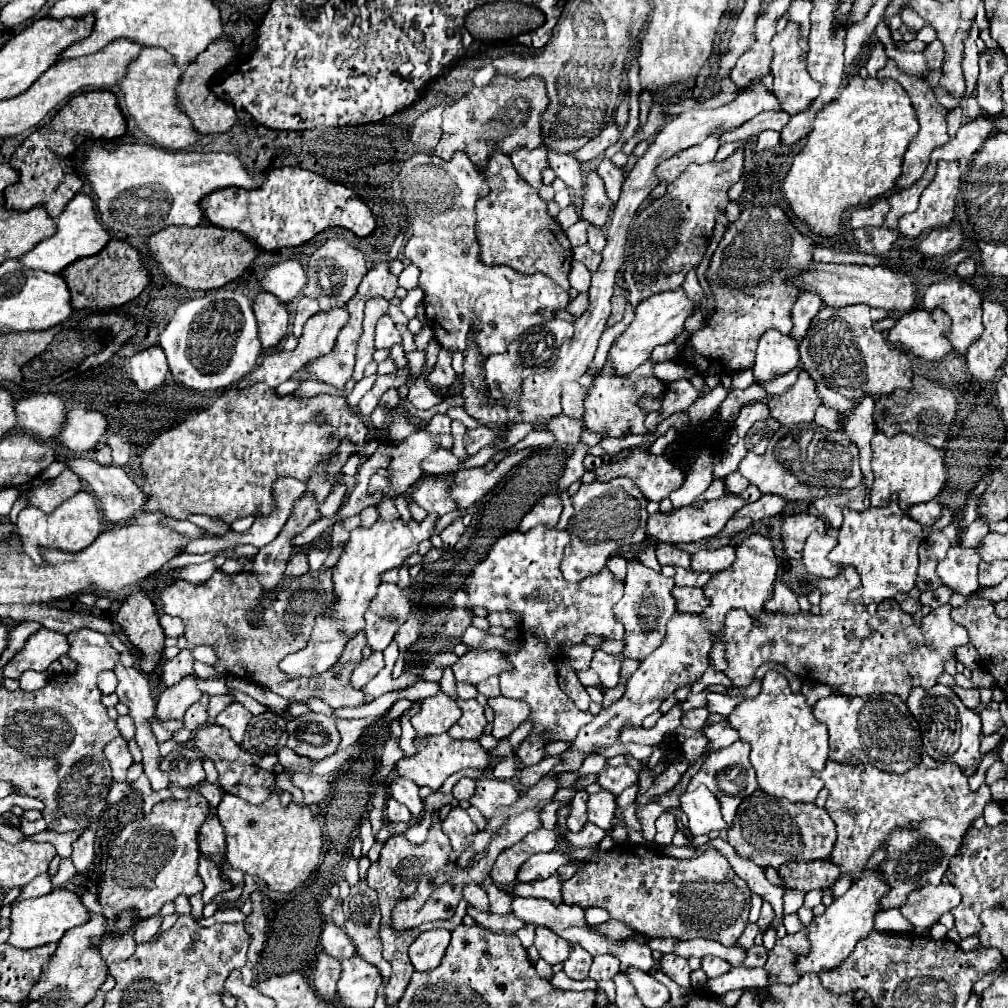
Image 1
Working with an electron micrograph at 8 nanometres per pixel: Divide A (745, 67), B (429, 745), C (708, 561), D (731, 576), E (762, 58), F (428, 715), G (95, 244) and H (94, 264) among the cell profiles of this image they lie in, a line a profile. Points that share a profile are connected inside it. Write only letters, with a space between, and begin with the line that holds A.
A E
B
C
D
F
G
H

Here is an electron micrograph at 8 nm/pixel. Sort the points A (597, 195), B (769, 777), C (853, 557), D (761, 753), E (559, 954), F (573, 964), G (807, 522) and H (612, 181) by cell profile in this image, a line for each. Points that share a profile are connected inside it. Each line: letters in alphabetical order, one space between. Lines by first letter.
A
B D
C
E
F
G
H

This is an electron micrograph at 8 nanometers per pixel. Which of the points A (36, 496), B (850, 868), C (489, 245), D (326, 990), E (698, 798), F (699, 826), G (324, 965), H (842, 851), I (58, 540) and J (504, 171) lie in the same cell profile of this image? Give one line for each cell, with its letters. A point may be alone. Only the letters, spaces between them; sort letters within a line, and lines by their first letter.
A
B H
C J
D G
E F
I

